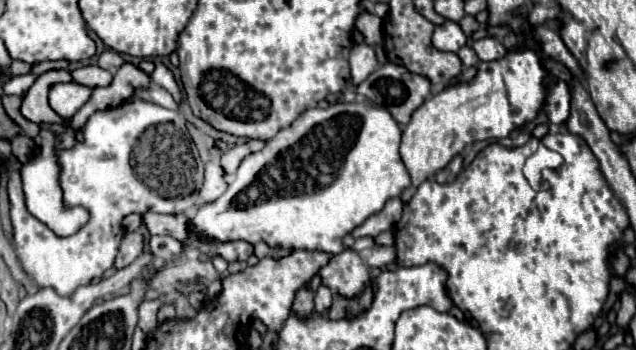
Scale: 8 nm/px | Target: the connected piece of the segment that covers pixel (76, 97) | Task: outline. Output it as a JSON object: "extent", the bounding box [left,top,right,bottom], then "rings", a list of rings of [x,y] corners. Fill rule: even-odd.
{"extent":[50,81,90,119],"rings":[[[74,81],[70,83],[58,83],[50,89],[50,107],[62,117],[70,119],[74,113],[90,99],[90,89],[84,85],[78,85]]]}

